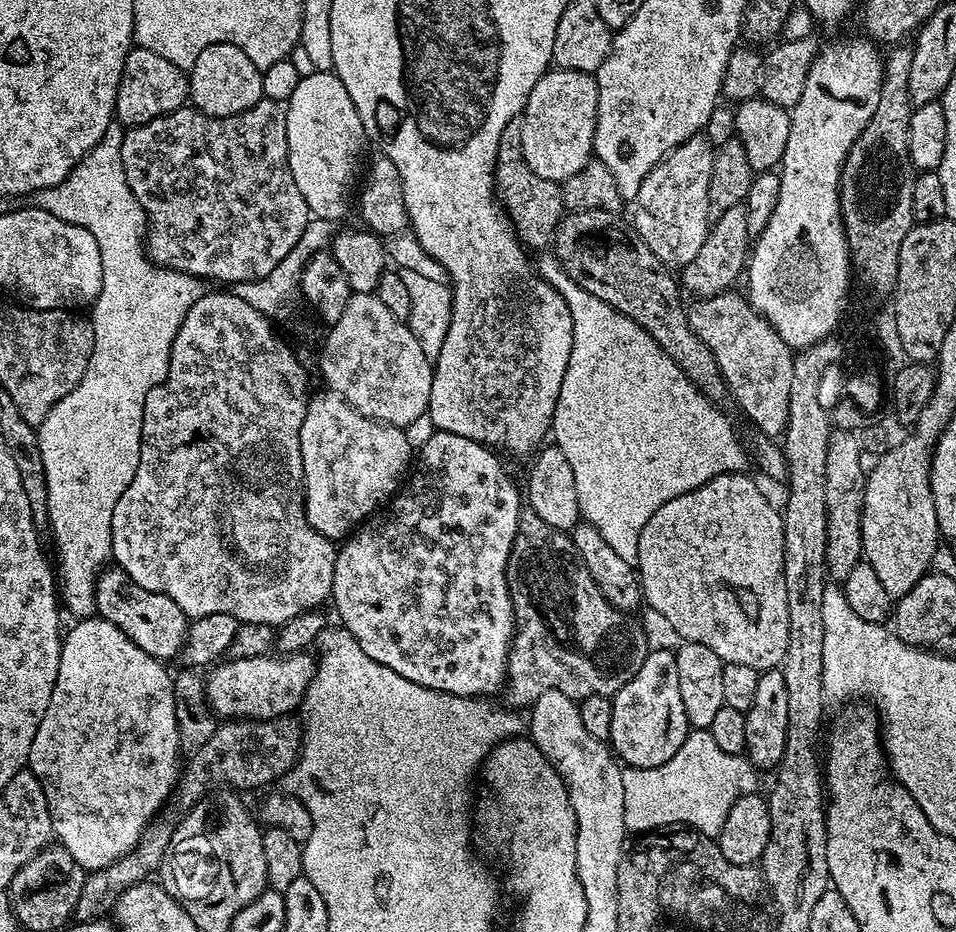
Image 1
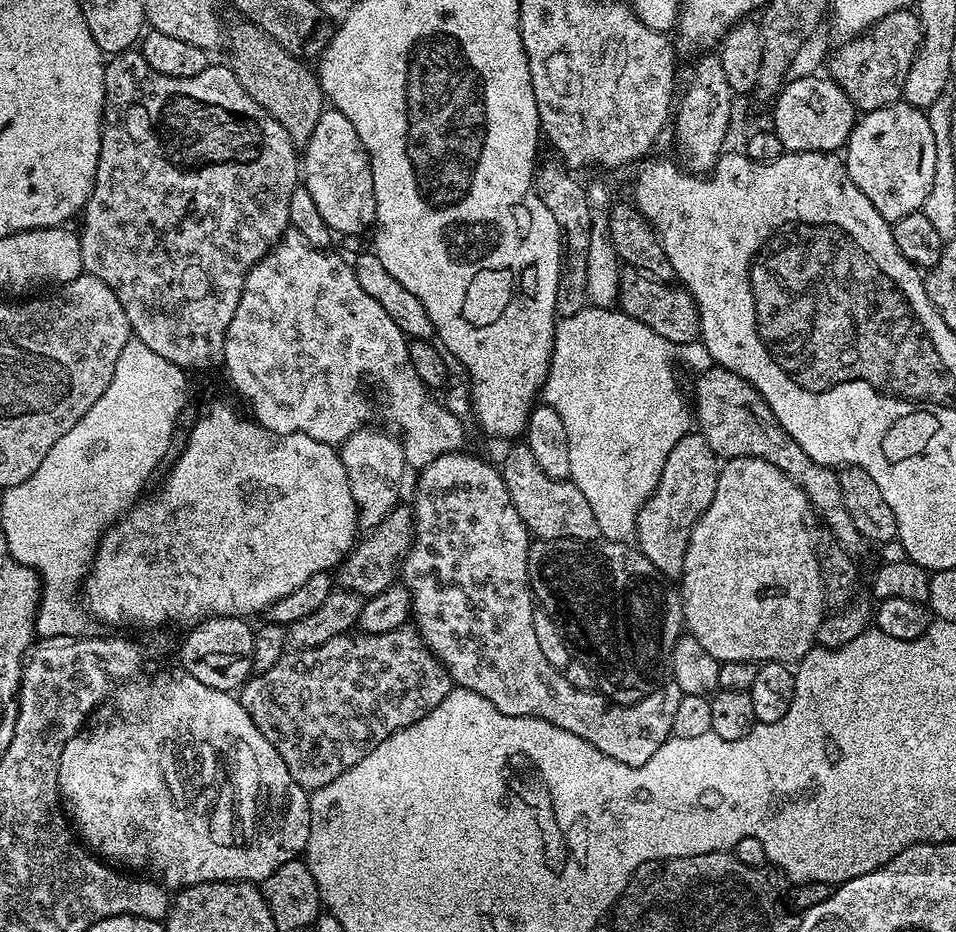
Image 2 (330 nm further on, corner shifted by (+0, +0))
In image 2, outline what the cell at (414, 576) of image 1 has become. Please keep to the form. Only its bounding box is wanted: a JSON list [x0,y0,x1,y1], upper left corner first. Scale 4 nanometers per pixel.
[398,452,684,766]

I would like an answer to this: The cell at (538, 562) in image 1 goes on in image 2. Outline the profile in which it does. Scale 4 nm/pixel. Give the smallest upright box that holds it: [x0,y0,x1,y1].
[528,539,685,704]

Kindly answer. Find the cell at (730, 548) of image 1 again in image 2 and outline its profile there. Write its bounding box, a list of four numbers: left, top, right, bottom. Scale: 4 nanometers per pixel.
[678,456,826,662]

